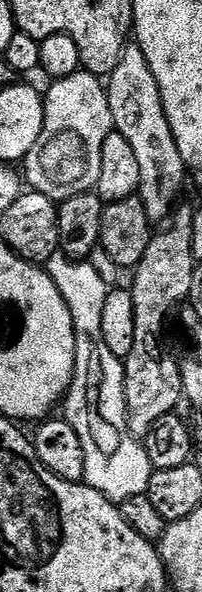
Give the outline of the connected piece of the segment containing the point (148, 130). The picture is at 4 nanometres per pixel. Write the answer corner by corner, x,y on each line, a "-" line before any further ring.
131,43
124,48
117,67
106,78
105,84
109,111
113,111
114,132
129,139
137,155
137,164
141,167
141,183
137,196
143,202
147,218
152,223
163,220
166,222
180,200
178,197
183,189
183,177
185,181
185,166
181,151
177,151
165,107
161,103
157,79
153,79
153,71
149,71
149,63
138,45

